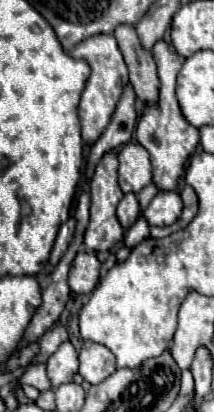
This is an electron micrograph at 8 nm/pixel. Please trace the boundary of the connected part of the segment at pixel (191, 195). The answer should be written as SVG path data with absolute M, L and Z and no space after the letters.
M186 185L180 195L182 195L182 201L184 201L182 217L180 217L174 225L170 225L170 227L154 229L154 237L166 237L166 235L170 235L170 233L174 233L174 231L184 229L184 227L194 219L194 215L198 213L198 197L196 197L196 191L194 191L190 185Z

